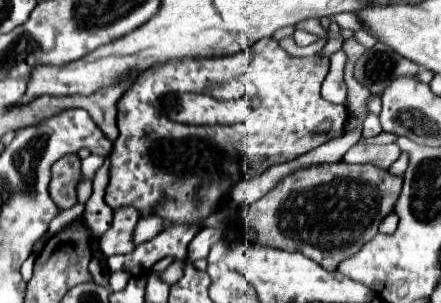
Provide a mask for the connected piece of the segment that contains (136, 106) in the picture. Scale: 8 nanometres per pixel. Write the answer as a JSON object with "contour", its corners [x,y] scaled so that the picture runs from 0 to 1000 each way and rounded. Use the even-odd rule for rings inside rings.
{"contour":[[[617,125],[590,132],[571,158],[580,178],[571,205],[571,172],[558,165],[517,191],[390,198],[381,211],[363,211],[358,224],[313,251],[313,264],[268,330],[272,449],[249,508],[249,601],[240,614],[236,660],[249,686],[299,673],[317,700],[372,713],[390,739],[354,785],[313,805],[299,832],[281,845],[249,845],[240,858],[249,891],[281,891],[308,911],[327,904],[349,865],[376,845],[417,858],[431,792],[454,759],[454,726],[481,706],[499,653],[549,594],[549,528],[558,528],[571,554],[558,587],[571,587],[617,541],[667,528],[748,455],[776,449],[780,403],[789,389],[785,356],[739,337],[726,317],[726,284],[748,218],[739,185],[671,191],[635,158],[635,145]],[[608,152],[617,152],[612,185],[603,178]],[[562,205],[567,218],[558,244],[549,244]],[[476,277],[499,277],[476,297],[476,317],[494,330],[526,330],[567,310],[594,343],[558,403],[531,416],[426,416],[390,403],[376,376],[363,376],[363,343],[376,314],[424,304],[467,310],[456,304]],[[739,396],[753,403],[748,449],[721,442],[721,416]]]}

